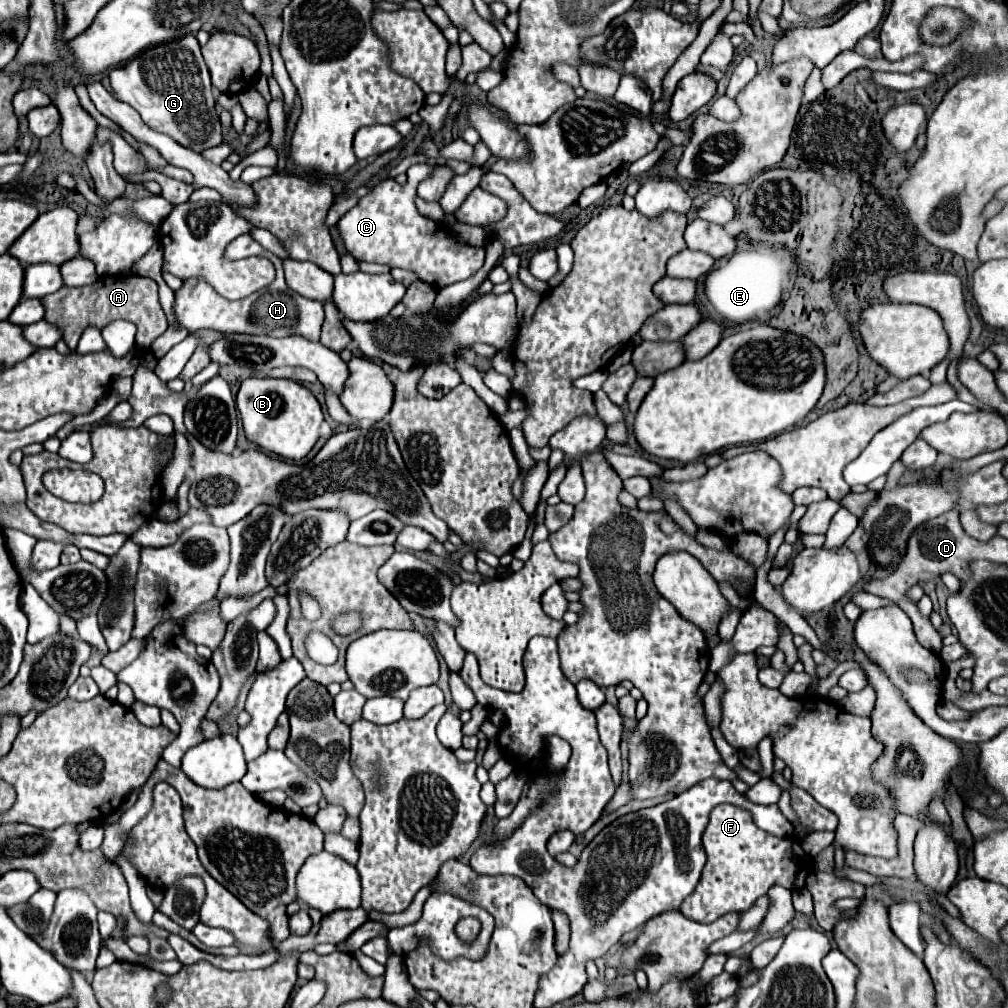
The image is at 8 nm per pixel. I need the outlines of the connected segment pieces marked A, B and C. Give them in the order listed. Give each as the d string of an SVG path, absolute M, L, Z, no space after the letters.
M117 274L117 276L101 276L91 286L81 288L67 288L63 286L59 292L45 296L43 300L45 316L51 316L51 322L63 328L65 344L75 350L77 342L85 328L105 328L113 320L131 320L137 327L135 346L137 348L151 348L151 344L165 332L165 314L159 304L157 284L151 278L133 276L133 274Z
M247 378L237 392L237 408L241 412L247 440L285 460L299 462L319 438L319 426L323 422L321 406L317 398L295 380Z
M415 164L407 170L407 184L397 184L393 178L379 182L339 220L337 226L347 252L355 260L405 268L419 274L419 278L433 288L443 288L477 274L485 262L485 248L461 246L447 236L447 230L441 224L431 222L417 212L417 184L427 178L431 170L431 166Z

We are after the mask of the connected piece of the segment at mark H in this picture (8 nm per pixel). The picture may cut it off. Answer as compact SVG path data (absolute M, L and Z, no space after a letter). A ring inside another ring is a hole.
M243 234L235 238L227 250L225 256L229 260L246 259L251 256L267 256L275 268L277 268L277 278L267 286L267 290L255 292L243 300L229 302L223 296L219 296L207 282L199 278L189 278L183 282L183 288L175 292L175 316L177 322L187 328L189 332L195 332L199 328L215 328L223 334L271 334L271 336L291 336L299 334L307 340L317 342L321 334L321 324L323 324L323 304L315 300L307 300L299 294L295 294L287 284L283 276L283 260L265 250L251 234Z

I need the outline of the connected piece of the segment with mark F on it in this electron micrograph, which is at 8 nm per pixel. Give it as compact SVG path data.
M719 804L713 808L711 816L709 816L709 824L703 832L703 848L707 852L707 864L703 868L703 876L695 888L693 894L689 894L679 912L685 914L685 918L697 920L701 924L709 924L715 922L719 916L727 914L727 912L745 912L751 908L751 904L759 898L765 896L767 890L775 884L785 886L785 888L801 888L805 886L807 876L813 872L813 860L805 854L805 850L801 848L801 842L797 842L795 838L791 840L787 838L777 838L761 828L755 826L751 812L747 812L741 806L733 806L733 804Z

